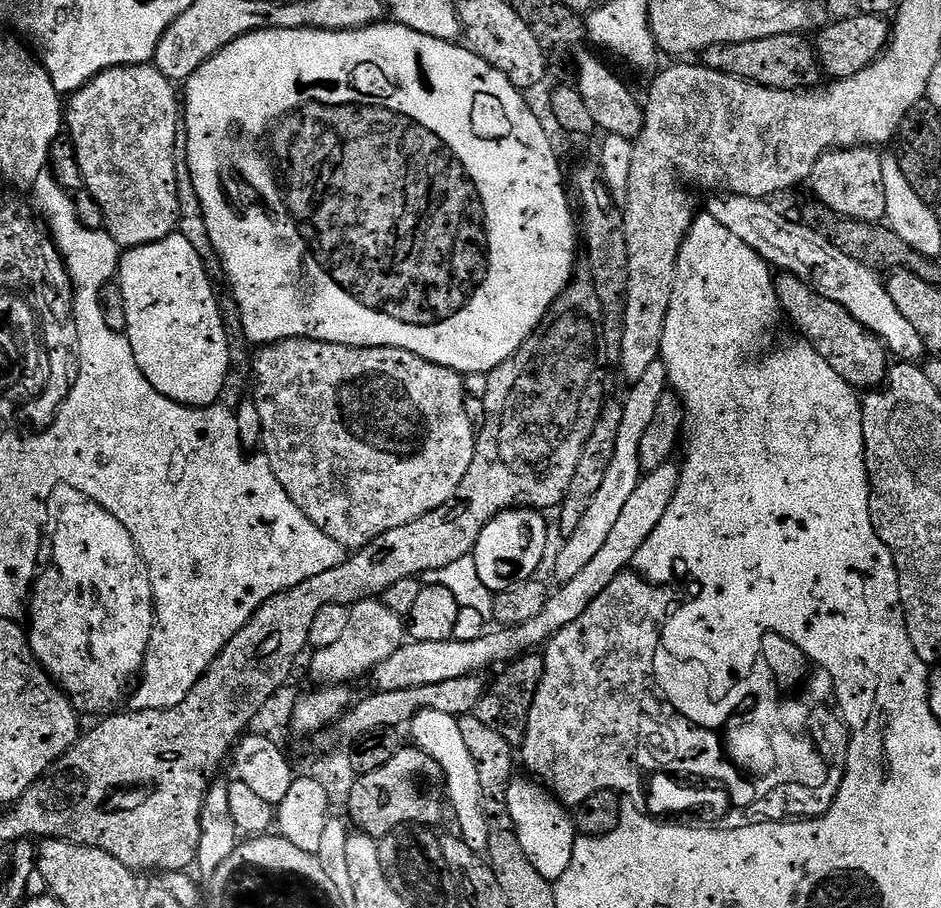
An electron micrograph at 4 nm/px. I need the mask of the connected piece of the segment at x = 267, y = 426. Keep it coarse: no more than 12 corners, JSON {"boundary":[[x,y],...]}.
{"boundary":[[405,348],[255,353],[263,455],[364,548],[456,495],[465,377]]}

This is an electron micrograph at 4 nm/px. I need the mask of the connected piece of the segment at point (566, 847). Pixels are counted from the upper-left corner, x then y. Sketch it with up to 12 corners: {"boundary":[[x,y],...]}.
{"boundary":[[513,778],[506,802],[534,870],[574,858],[573,813],[543,783]]}

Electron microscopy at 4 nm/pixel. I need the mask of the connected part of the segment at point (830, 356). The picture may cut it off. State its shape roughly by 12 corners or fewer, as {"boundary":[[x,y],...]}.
{"boundary":[[802,278],[774,280],[779,307],[857,390],[883,385],[884,343]]}

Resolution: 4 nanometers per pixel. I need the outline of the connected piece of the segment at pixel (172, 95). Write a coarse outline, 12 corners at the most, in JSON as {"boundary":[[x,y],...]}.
{"boundary":[[151,63],[71,93],[66,132],[121,250],[180,220],[182,104]]}

